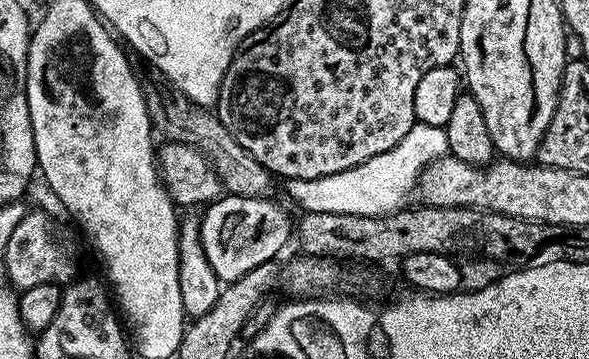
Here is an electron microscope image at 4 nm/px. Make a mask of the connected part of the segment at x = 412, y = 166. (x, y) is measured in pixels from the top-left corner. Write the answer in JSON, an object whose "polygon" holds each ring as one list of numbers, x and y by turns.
{"polygon":[[416,123,389,151,381,155,373,155,373,159,353,167,349,171,341,171,337,175,325,175,313,182,307,193,308,206,325,213,356,213,361,217,382,217,389,213,397,213,408,204,407,201,417,189,419,175,429,163,439,157,448,156,447,130,437,125,421,125]]}

